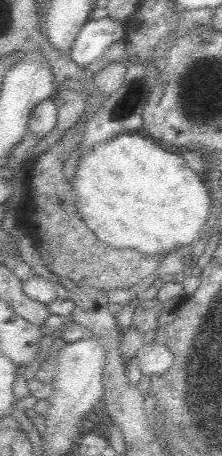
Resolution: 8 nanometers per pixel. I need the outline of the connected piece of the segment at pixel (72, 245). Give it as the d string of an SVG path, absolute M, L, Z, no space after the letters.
M75 129L67 131L49 150L42 152L33 162L30 162L22 169L21 175L25 182L25 189L28 195L25 201L18 203L16 208L16 224L19 229L26 229L35 238L35 242L48 244L48 253L43 256L43 264L49 271L55 273L59 280L69 279L77 286L89 286L107 292L112 288L135 288L144 286L153 278L157 267L164 259L163 254L147 256L134 249L113 248L97 238L87 225L81 220L81 215L77 213L75 207L75 195L69 185L70 180L63 174L63 164L73 152L73 148L78 148L81 137L75 133Z

